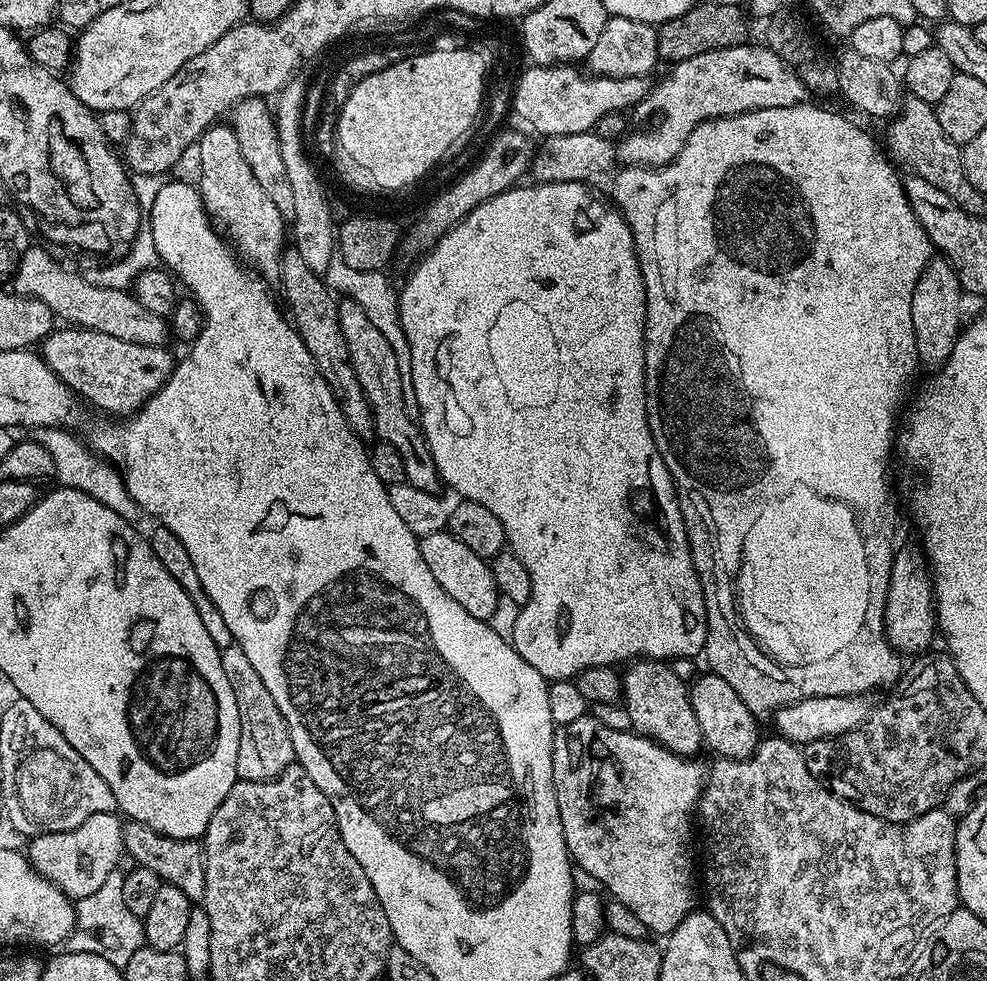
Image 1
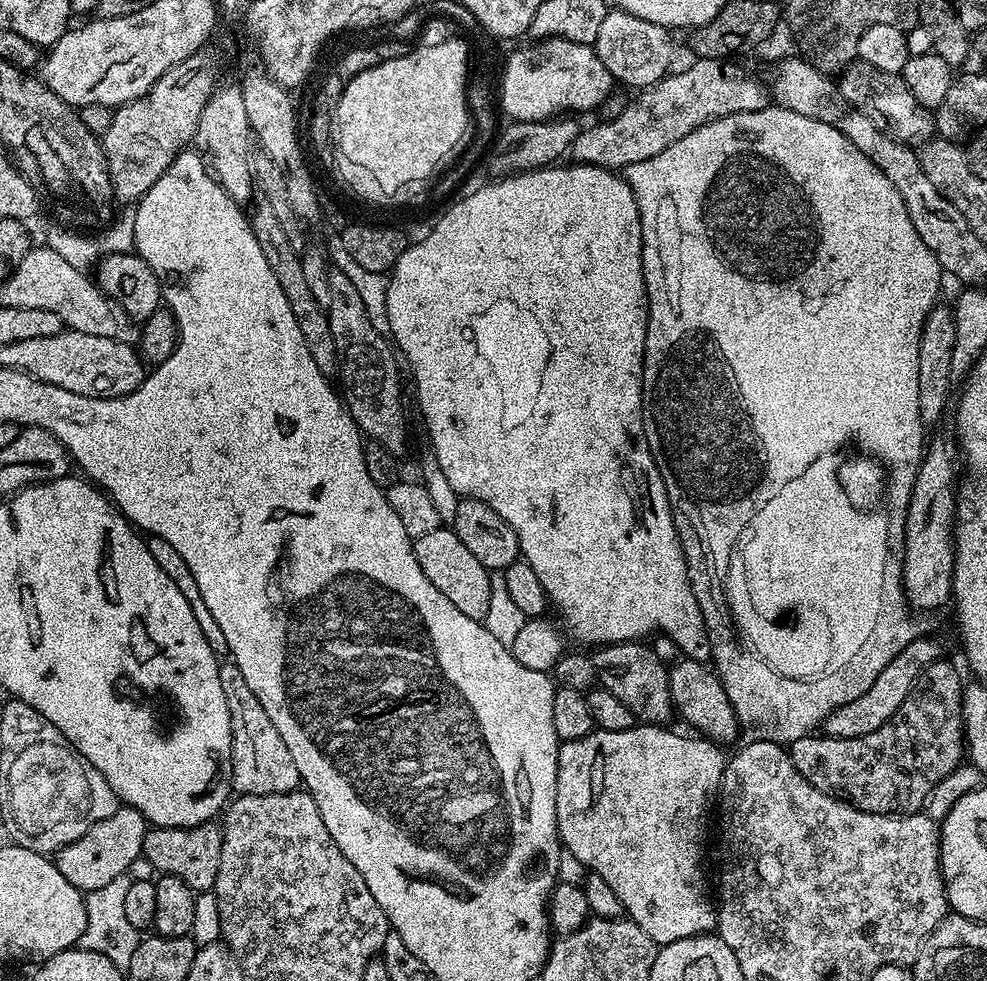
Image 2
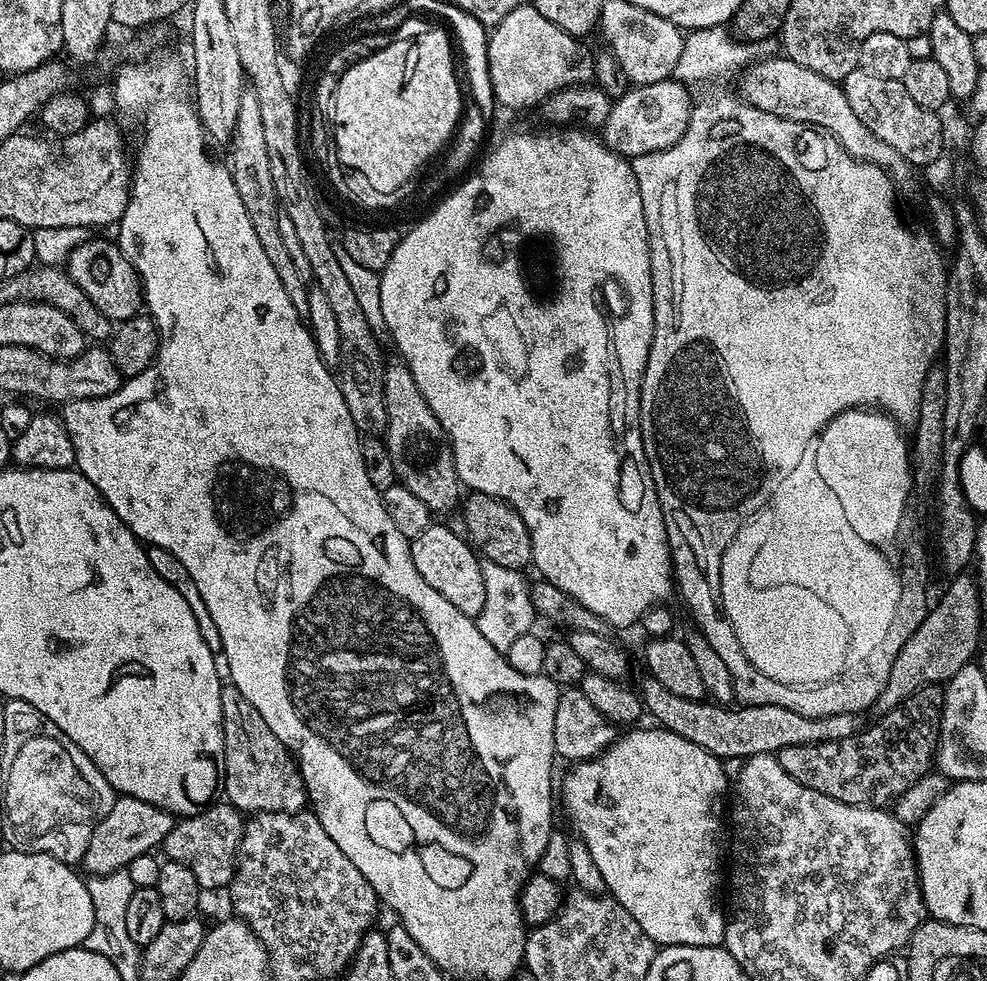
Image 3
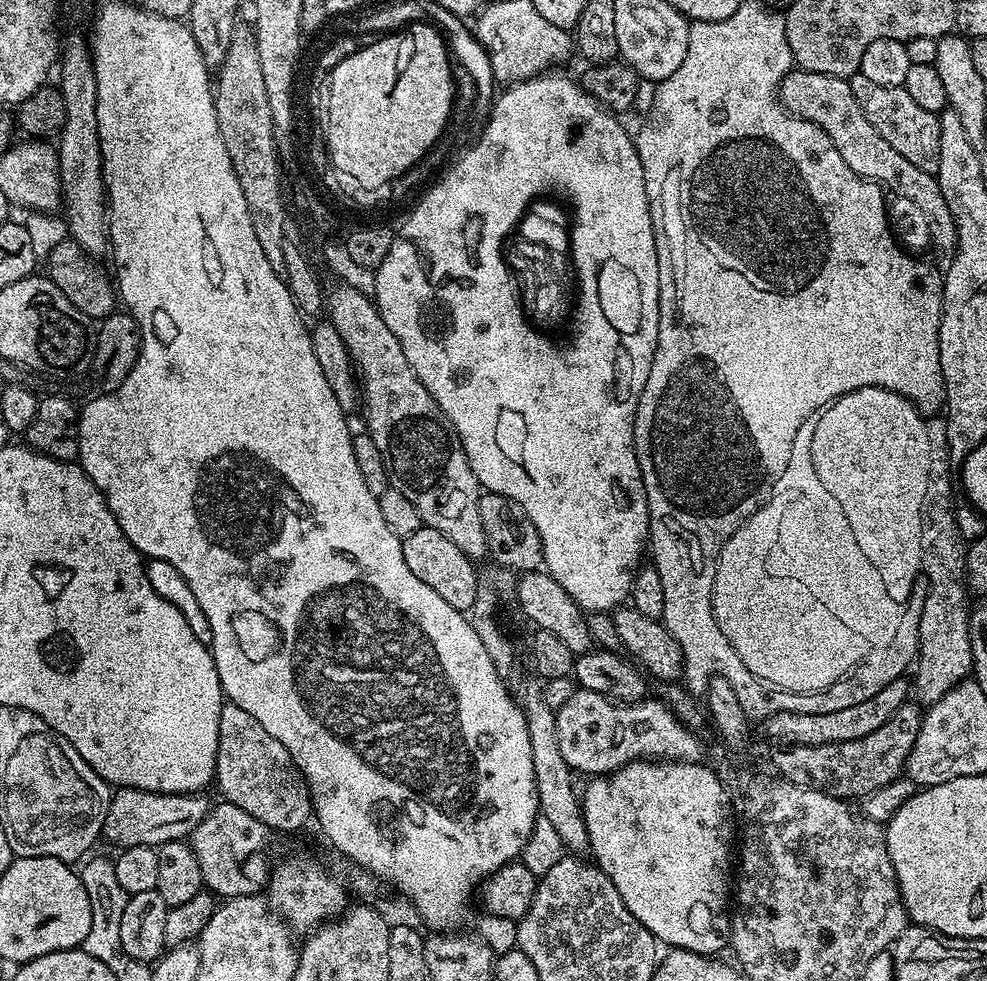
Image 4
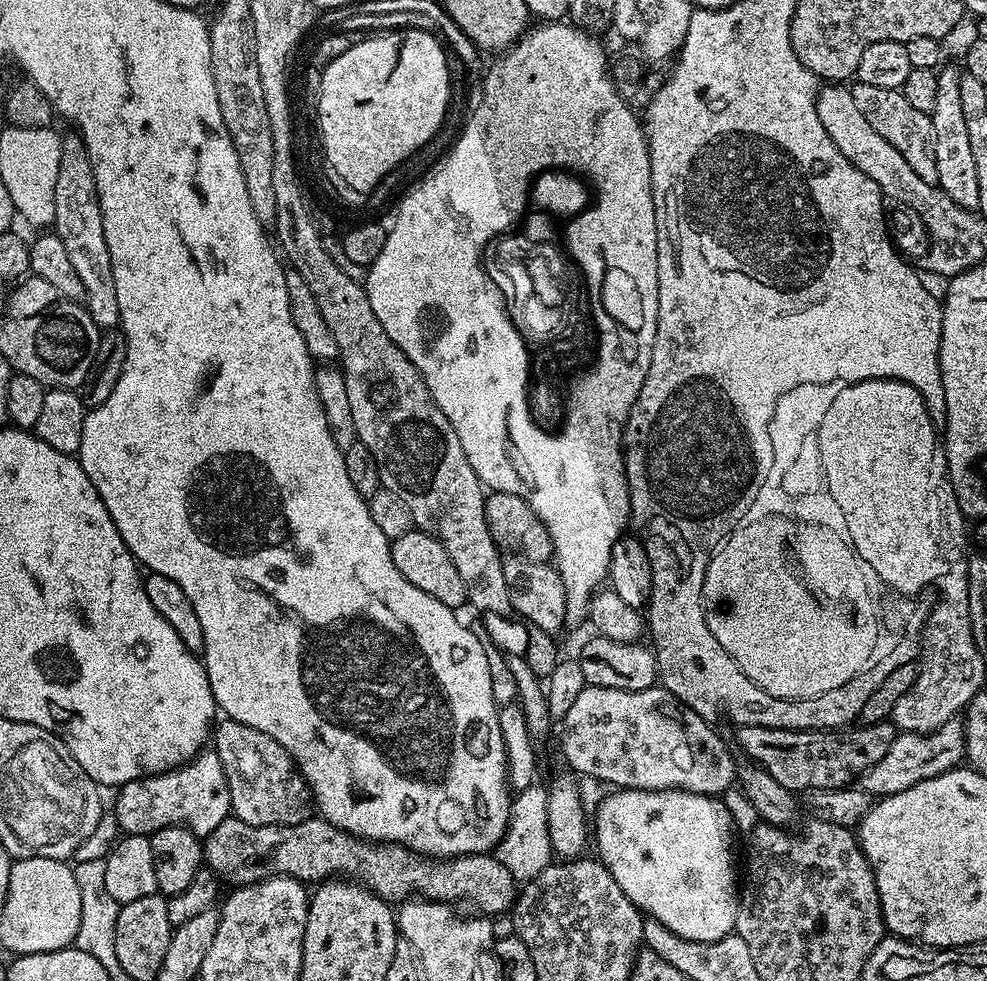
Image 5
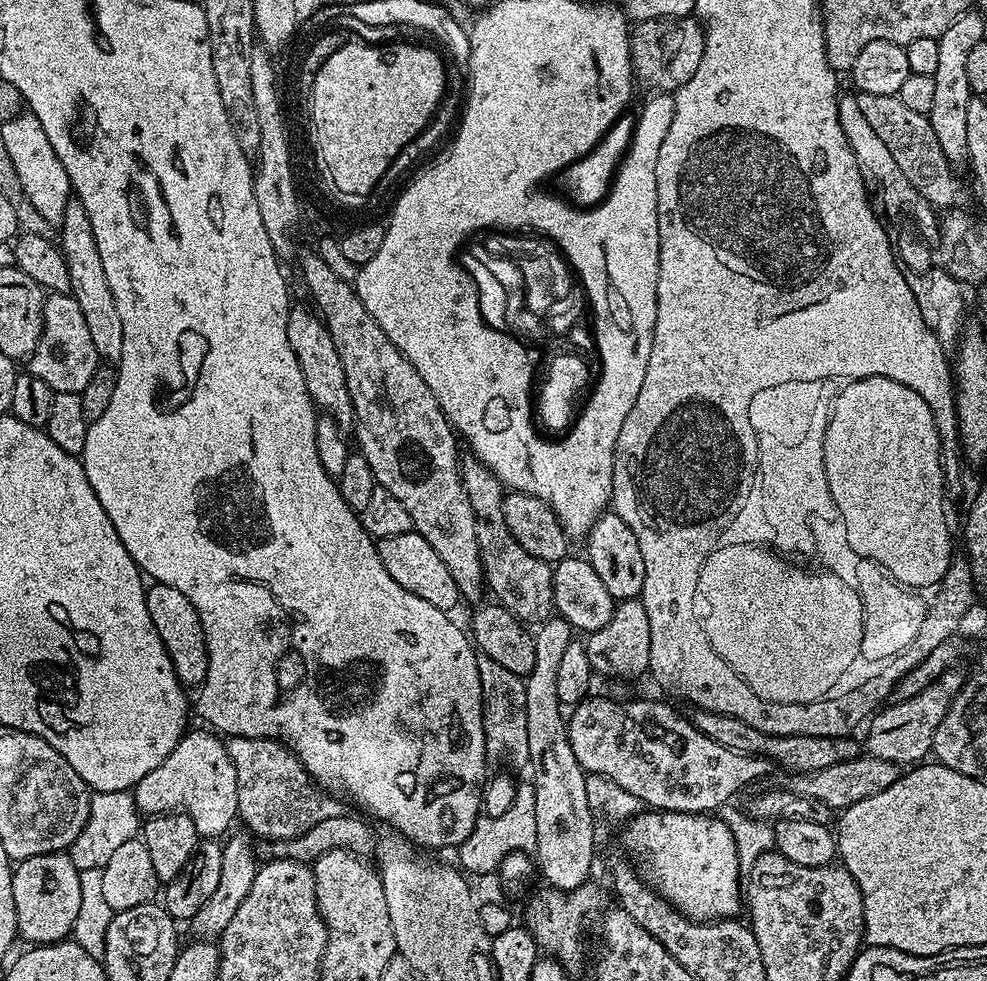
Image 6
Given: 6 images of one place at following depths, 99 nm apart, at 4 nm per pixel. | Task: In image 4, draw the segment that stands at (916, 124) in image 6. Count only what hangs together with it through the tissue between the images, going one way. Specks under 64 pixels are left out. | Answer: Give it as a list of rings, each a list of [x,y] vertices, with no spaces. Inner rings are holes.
[[[859,74],[851,77],[854,98],[858,98],[858,106],[862,106],[862,114],[870,118],[870,126],[902,154],[902,158],[914,162],[918,170],[935,173],[938,170],[938,145],[940,143],[940,118],[930,110],[922,110],[922,106],[914,103],[914,98],[906,94],[906,90],[894,86],[878,86],[878,82],[870,82],[870,78]]]

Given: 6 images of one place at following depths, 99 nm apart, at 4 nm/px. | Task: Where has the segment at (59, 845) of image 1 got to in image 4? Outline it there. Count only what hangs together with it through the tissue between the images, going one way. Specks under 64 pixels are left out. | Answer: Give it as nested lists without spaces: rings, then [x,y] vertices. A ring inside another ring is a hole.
[[[116,788],[108,802],[108,813],[104,819],[103,839],[117,844],[117,849],[144,846],[157,849],[171,840],[191,837],[192,831],[206,818],[210,800],[204,794],[162,794],[137,788]]]

